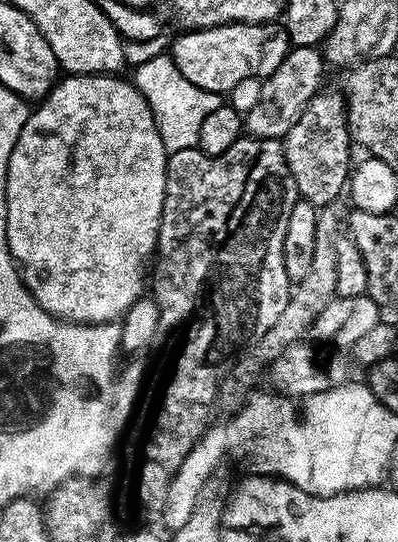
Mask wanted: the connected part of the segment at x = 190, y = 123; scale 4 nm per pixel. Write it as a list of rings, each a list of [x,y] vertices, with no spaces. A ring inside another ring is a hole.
[[[165,53],[138,64],[134,71],[133,82],[143,93],[147,105],[151,105],[151,113],[155,117],[159,137],[163,137],[166,152],[172,153],[179,149],[196,147],[199,125],[203,125],[207,113],[212,113],[213,110],[223,106],[222,96],[187,81],[176,68],[175,61]]]

